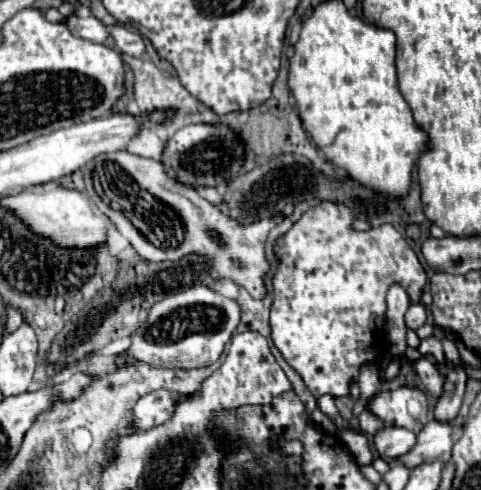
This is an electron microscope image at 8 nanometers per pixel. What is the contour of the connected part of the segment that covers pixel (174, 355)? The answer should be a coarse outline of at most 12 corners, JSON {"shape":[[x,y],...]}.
{"shape":[[194,285],[150,309],[126,359],[212,365],[240,323],[234,299]]}

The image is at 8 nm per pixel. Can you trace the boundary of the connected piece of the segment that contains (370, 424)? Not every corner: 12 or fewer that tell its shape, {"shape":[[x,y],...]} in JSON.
{"shape":[[368,409],[360,413],[360,429],[374,437],[384,429],[376,415]]}

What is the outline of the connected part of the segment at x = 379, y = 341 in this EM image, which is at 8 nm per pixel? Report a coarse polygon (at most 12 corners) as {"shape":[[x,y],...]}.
{"shape":[[308,209],[276,239],[274,345],[316,399],[380,363],[388,289],[428,277],[392,225]]}

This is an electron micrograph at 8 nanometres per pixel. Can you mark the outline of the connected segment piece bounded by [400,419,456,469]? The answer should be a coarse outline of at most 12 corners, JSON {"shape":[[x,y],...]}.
{"shape":[[430,419],[412,451],[400,457],[410,469],[454,447],[454,425]]}

